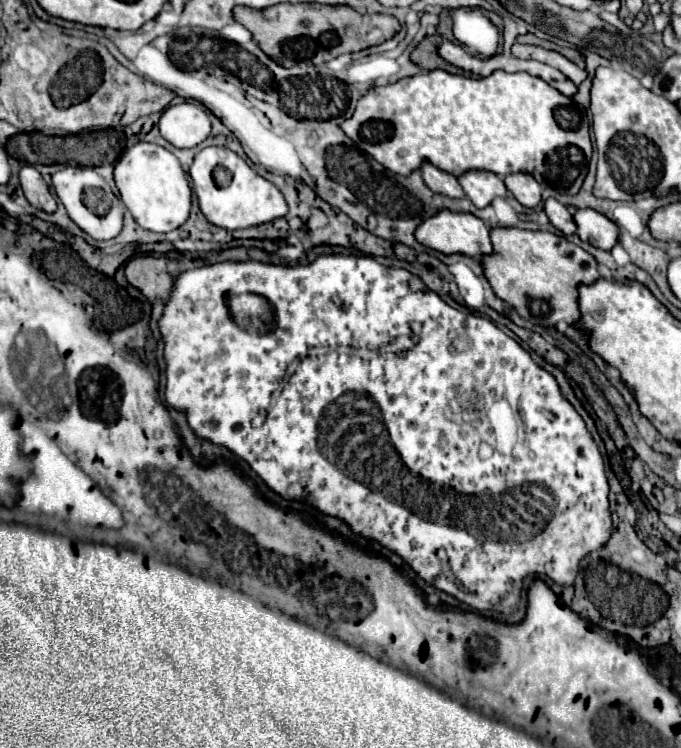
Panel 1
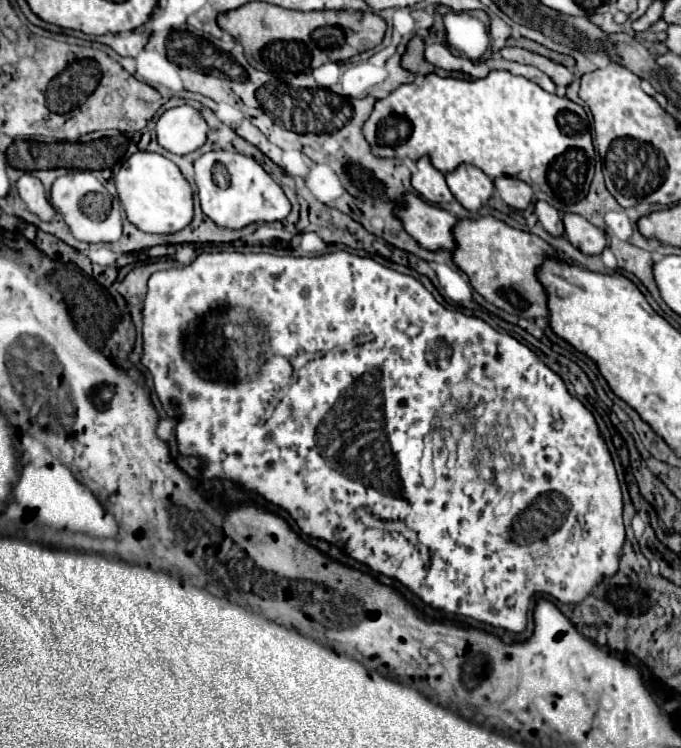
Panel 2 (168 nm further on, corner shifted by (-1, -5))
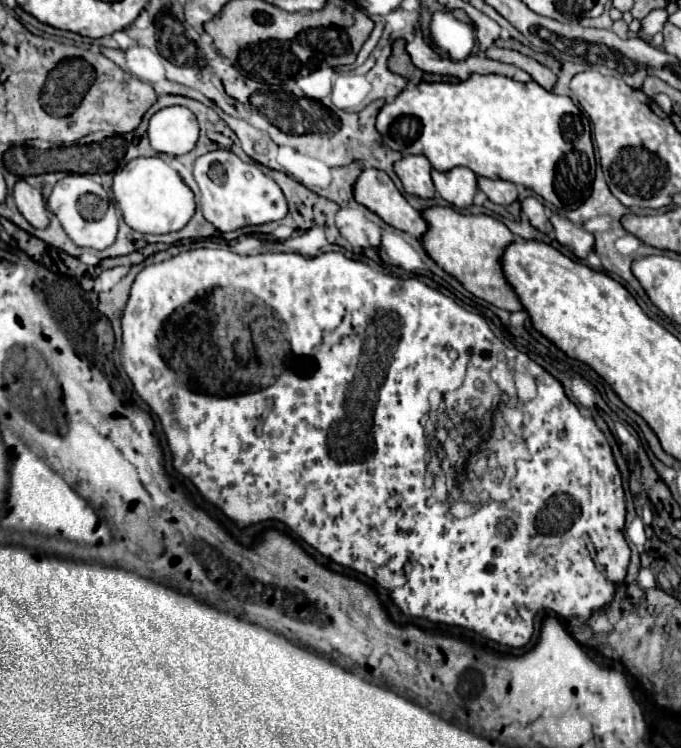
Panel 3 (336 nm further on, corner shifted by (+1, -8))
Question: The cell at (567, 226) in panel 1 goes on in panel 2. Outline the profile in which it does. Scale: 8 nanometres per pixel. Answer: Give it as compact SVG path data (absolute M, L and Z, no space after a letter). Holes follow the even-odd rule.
M537 201L535 203L535 215L539 219L539 223L543 225L543 229L555 237L563 235L563 223L561 223L561 215L557 213L555 207L551 207L545 201Z

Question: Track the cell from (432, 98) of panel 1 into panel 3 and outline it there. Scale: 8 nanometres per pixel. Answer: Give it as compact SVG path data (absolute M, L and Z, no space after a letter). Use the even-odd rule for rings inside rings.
M475 74L465 82L421 82L405 88L393 102L385 104L377 114L377 132L381 142L399 150L403 156L423 154L439 172L449 172L455 166L471 168L477 176L501 178L513 184L523 184L543 200L561 210L575 210L591 194L595 178L595 158L589 122L569 96L547 92L535 82L515 82L499 74Z

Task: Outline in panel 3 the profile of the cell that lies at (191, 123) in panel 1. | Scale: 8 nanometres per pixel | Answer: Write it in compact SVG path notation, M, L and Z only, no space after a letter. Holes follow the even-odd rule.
M169 106L151 116L147 136L155 152L179 156L195 148L199 138L199 124L189 108Z

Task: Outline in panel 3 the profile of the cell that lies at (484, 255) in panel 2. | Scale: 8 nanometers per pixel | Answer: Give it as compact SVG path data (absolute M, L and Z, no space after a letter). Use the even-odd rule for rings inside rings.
M433 206L423 212L427 216L427 224L431 224L431 232L423 236L423 244L427 254L451 276L455 276L465 290L473 296L501 308L507 312L523 310L519 296L515 294L513 286L507 282L501 258L509 244L515 242L515 234L499 220L491 216L473 216L473 214L459 214L453 208Z

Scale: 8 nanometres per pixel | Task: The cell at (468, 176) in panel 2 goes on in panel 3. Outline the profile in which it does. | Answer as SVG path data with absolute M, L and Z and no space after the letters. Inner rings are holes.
M453 168L449 172L433 170L433 182L441 198L455 208L469 208L477 194L477 176L469 168Z

